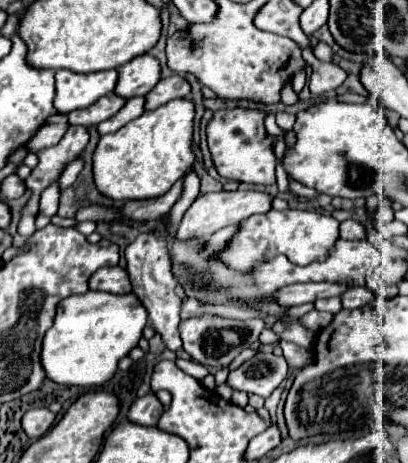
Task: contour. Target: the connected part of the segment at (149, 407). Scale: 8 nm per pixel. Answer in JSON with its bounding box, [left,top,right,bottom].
[128,393,162,425]

